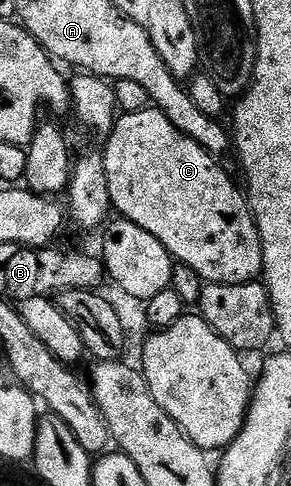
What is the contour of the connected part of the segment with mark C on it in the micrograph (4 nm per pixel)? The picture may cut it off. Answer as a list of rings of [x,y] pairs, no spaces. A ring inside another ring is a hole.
[[[148,108],[132,114],[120,113],[102,151],[112,207],[122,217],[145,228],[145,232],[157,236],[176,263],[193,268],[204,283],[241,284],[254,282],[262,275],[263,245],[244,191],[240,187],[238,190],[234,180],[219,167],[220,159],[201,148],[197,140],[185,136],[185,132],[173,128],[162,110]]]

